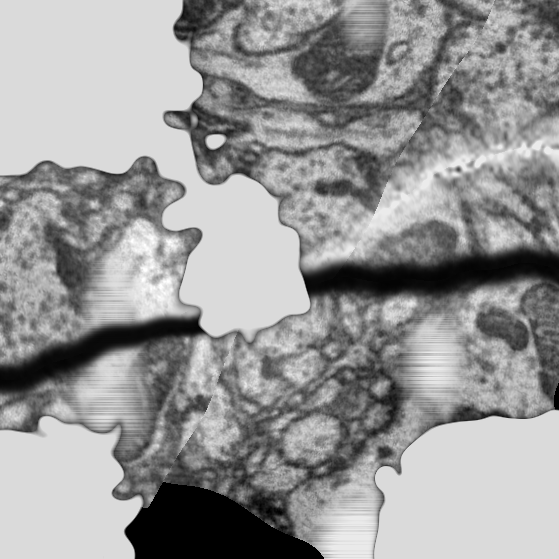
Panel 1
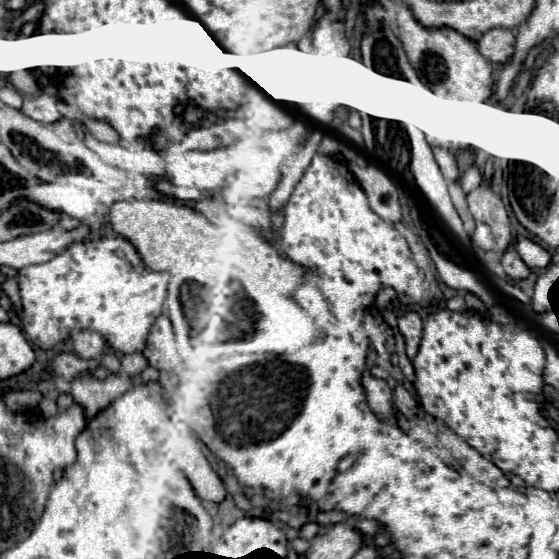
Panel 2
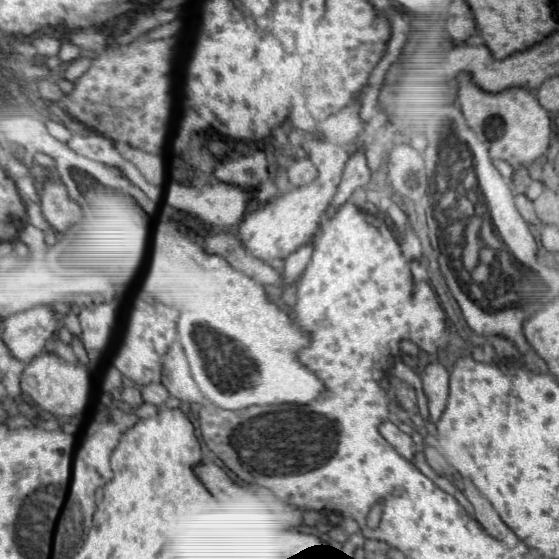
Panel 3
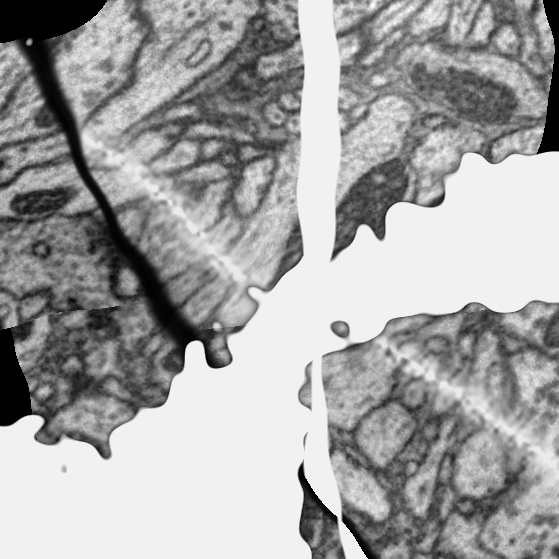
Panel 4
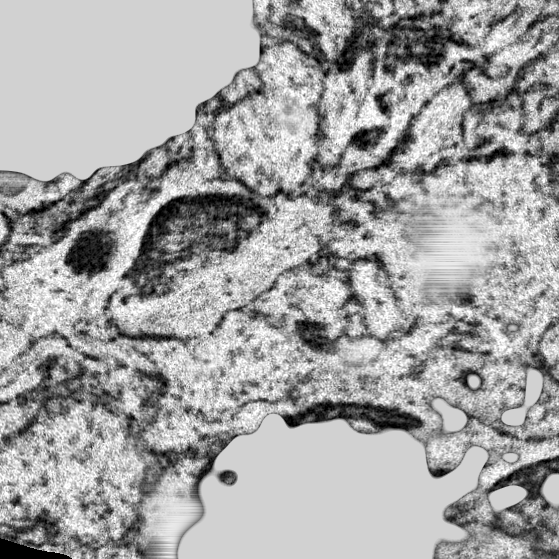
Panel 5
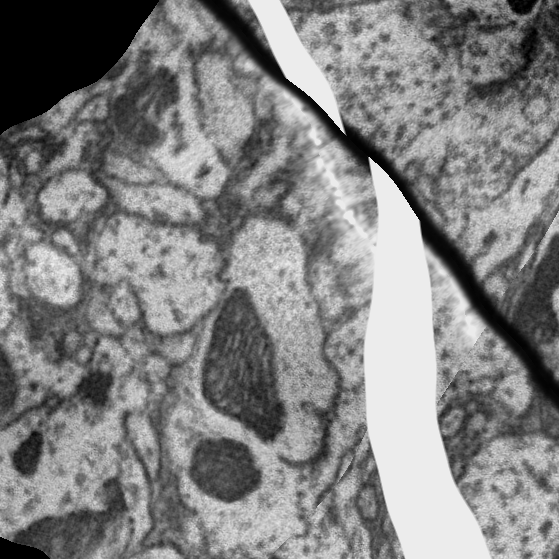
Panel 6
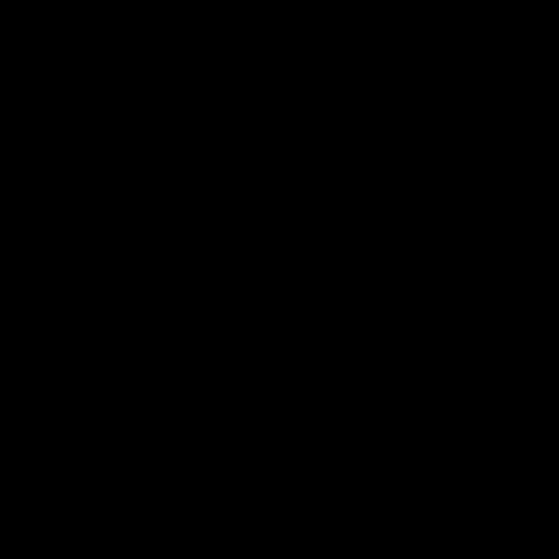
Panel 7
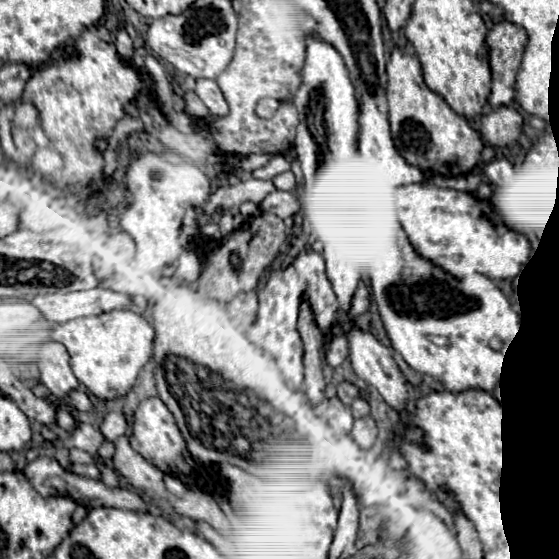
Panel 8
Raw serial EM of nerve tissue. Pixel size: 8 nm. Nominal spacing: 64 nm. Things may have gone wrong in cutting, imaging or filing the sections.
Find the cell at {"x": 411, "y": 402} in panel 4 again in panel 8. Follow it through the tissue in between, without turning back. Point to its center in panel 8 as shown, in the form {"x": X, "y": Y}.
{"x": 80, "y": 401}

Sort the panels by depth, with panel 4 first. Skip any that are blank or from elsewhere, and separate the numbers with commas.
4, 8, 1, 5, 6, 2, 3

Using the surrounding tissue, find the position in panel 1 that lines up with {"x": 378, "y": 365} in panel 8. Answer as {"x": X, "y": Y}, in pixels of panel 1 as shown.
{"x": 392, "y": 125}

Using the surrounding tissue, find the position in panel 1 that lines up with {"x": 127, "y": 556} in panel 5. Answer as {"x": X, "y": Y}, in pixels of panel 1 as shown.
{"x": 460, "y": 1}

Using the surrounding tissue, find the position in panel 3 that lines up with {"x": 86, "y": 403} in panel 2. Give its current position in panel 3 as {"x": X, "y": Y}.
{"x": 115, "y": 428}

